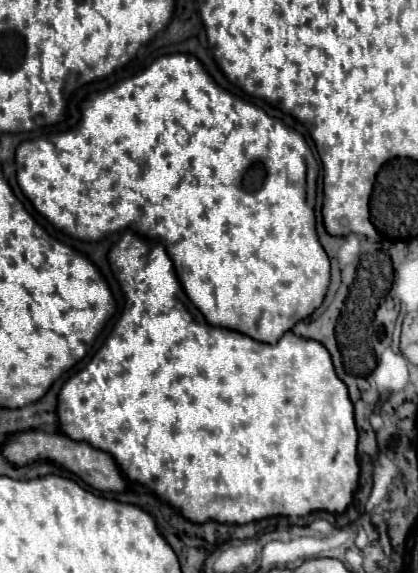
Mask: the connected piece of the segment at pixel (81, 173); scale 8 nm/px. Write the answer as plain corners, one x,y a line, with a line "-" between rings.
174,53
154,59
142,73
124,79
116,87
90,95
82,103
82,121
72,131
52,133
36,141
22,143
16,149
16,177
22,193
32,201
34,209
72,239
98,239
102,233
120,229
132,229
140,237
158,239
166,247
188,299
198,307
210,325
244,333
262,343
276,343
284,333
292,331
298,321
310,317
322,305
330,283
330,261
316,235
314,201
306,195
306,151
308,145
298,131
268,117
254,103
218,87
194,55

